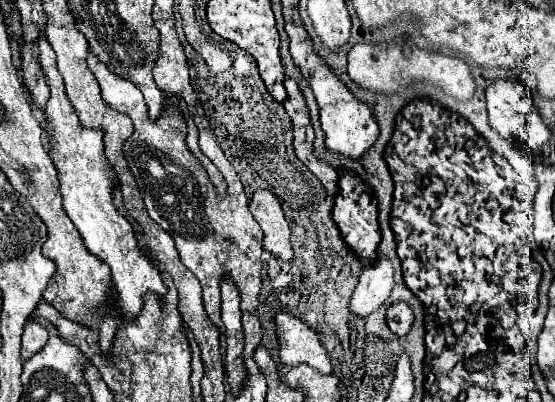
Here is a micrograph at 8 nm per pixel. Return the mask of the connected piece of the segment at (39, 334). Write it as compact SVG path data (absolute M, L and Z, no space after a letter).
M30 320L30 324L24 326L22 334L22 360L32 358L36 352L44 348L46 342L48 342L48 330Z

